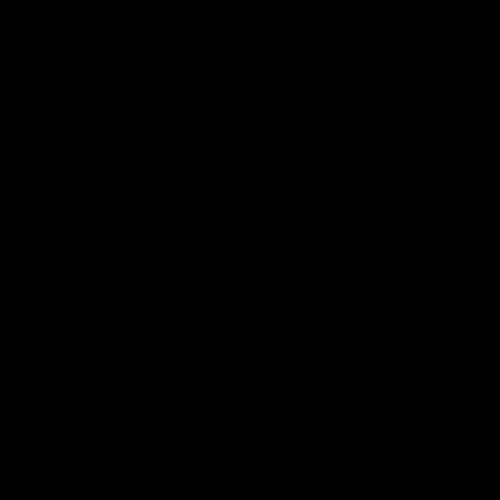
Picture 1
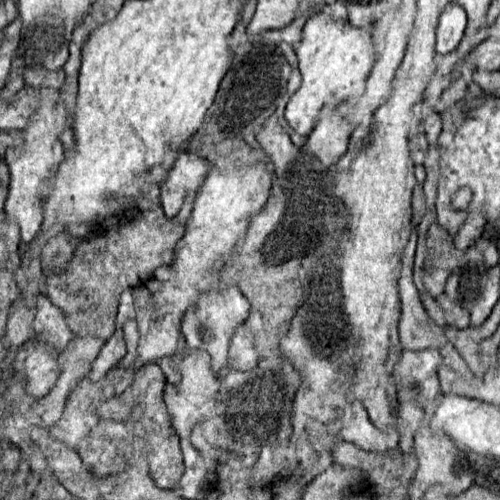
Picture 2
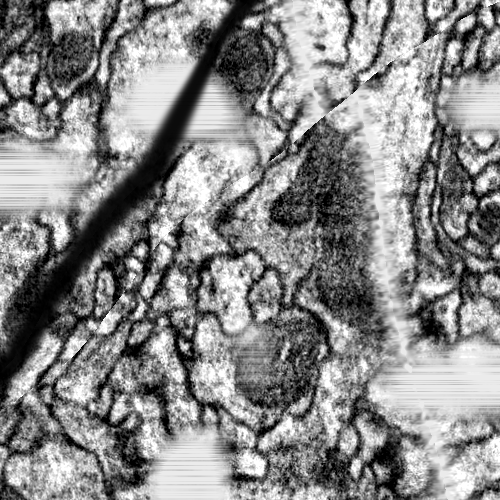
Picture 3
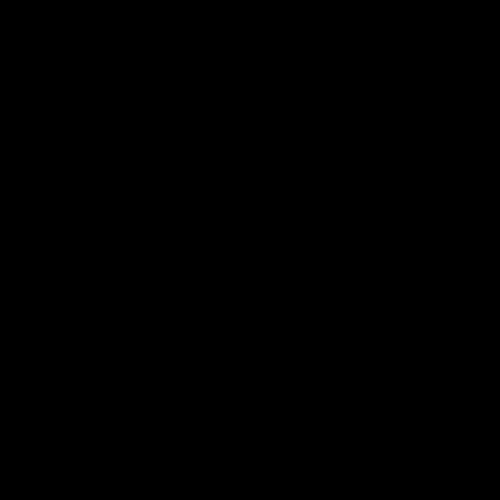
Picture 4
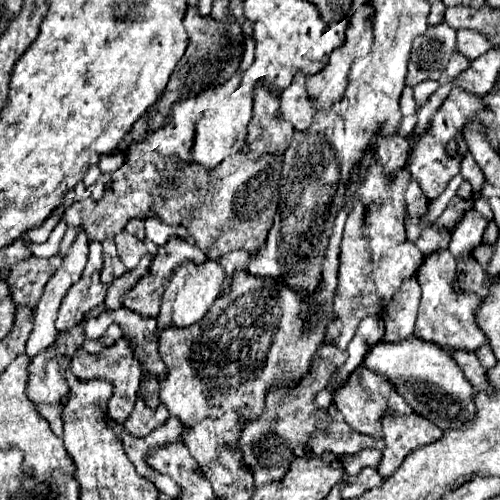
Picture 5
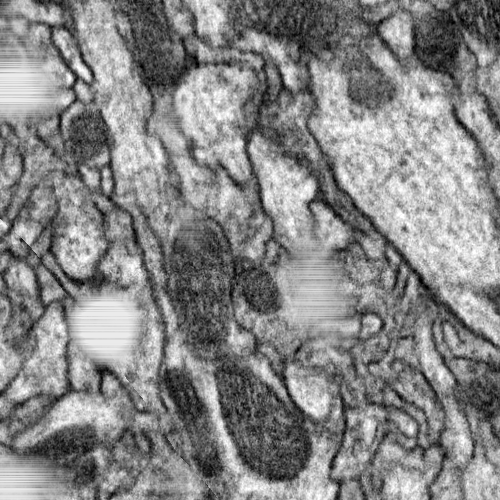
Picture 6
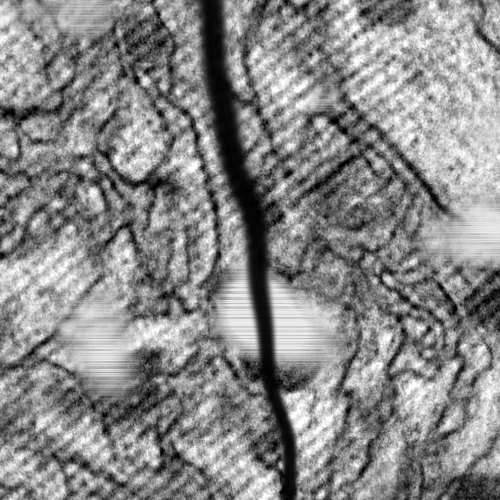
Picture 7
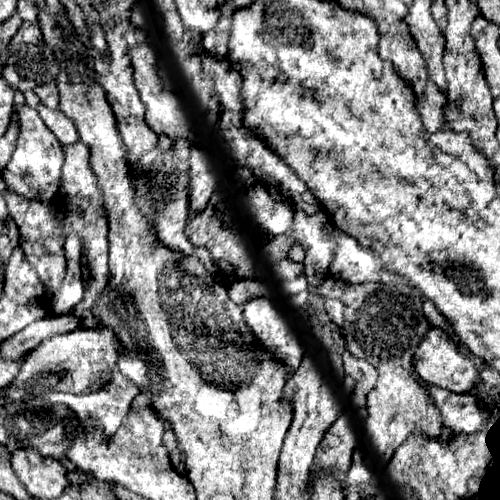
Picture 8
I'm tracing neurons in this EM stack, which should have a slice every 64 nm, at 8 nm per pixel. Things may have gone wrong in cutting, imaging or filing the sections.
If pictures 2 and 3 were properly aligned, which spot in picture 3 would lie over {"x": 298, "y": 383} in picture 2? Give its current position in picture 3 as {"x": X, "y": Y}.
{"x": 318, "y": 345}

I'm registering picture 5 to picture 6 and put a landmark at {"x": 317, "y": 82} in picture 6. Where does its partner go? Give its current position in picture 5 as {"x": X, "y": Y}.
{"x": 176, "y": 9}

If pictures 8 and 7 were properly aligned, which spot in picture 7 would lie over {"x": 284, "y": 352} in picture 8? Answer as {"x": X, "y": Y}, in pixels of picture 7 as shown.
{"x": 335, "y": 352}

